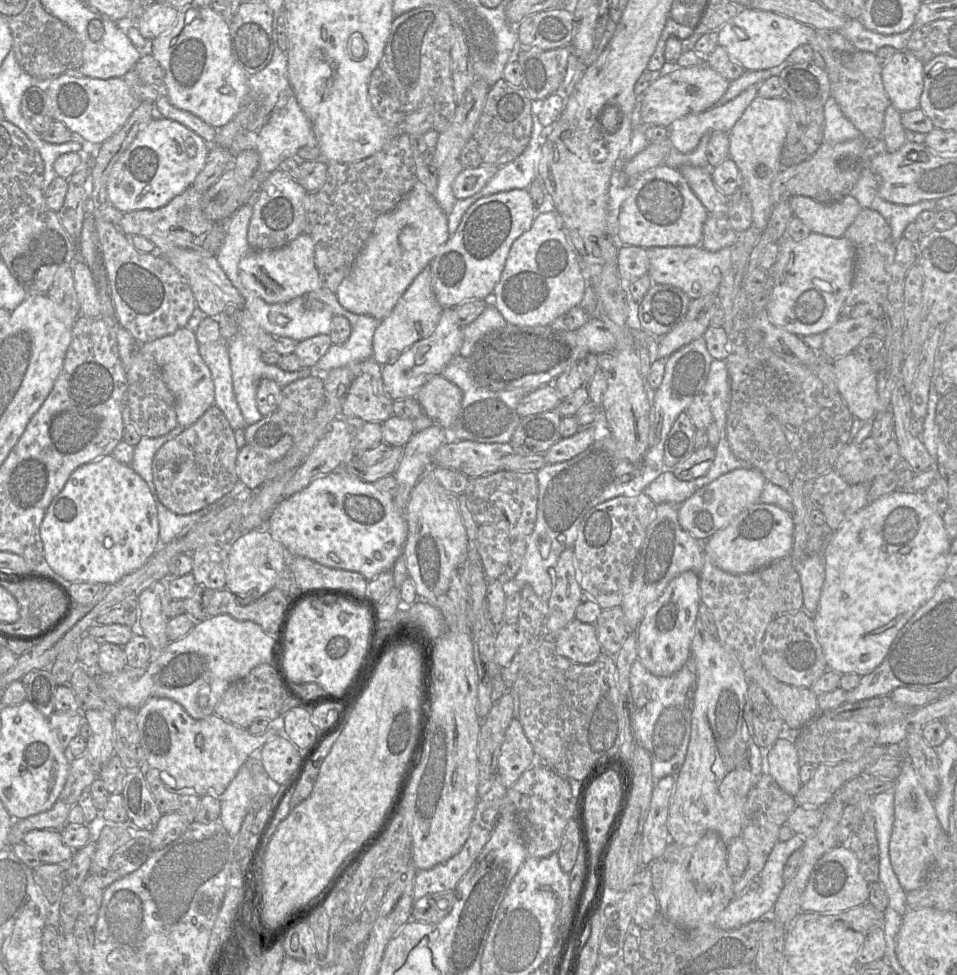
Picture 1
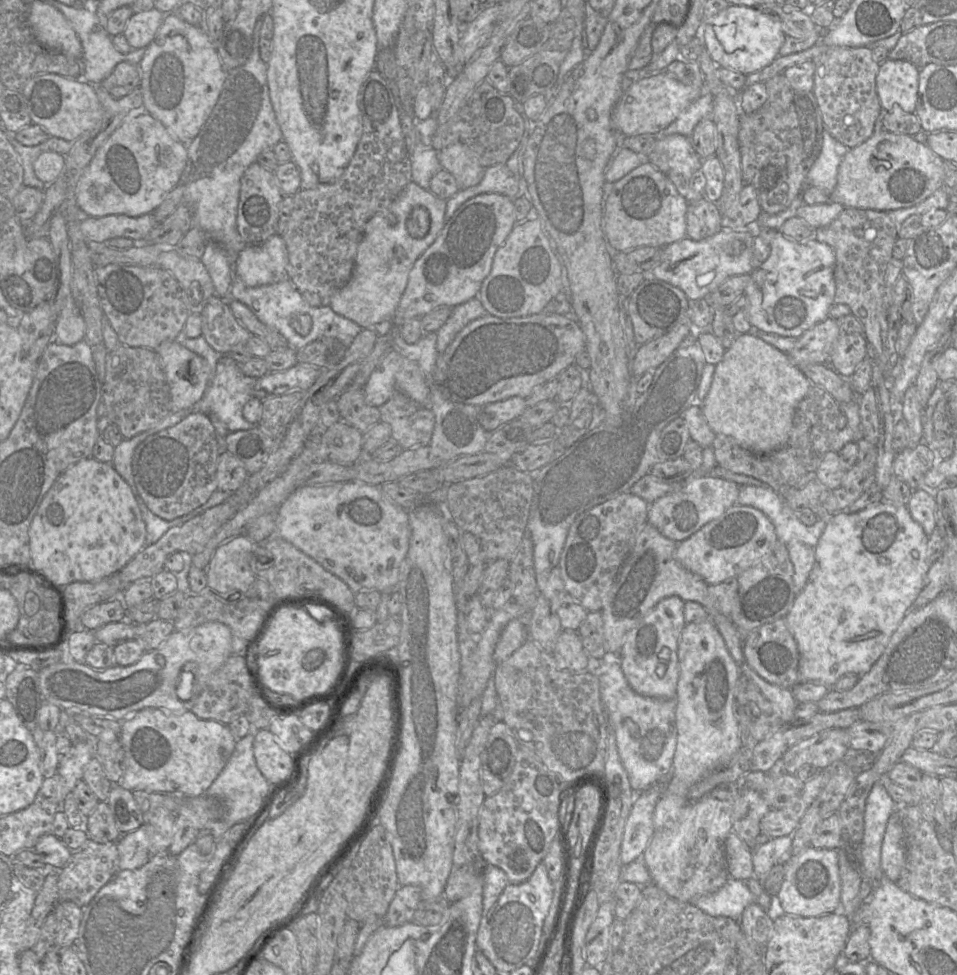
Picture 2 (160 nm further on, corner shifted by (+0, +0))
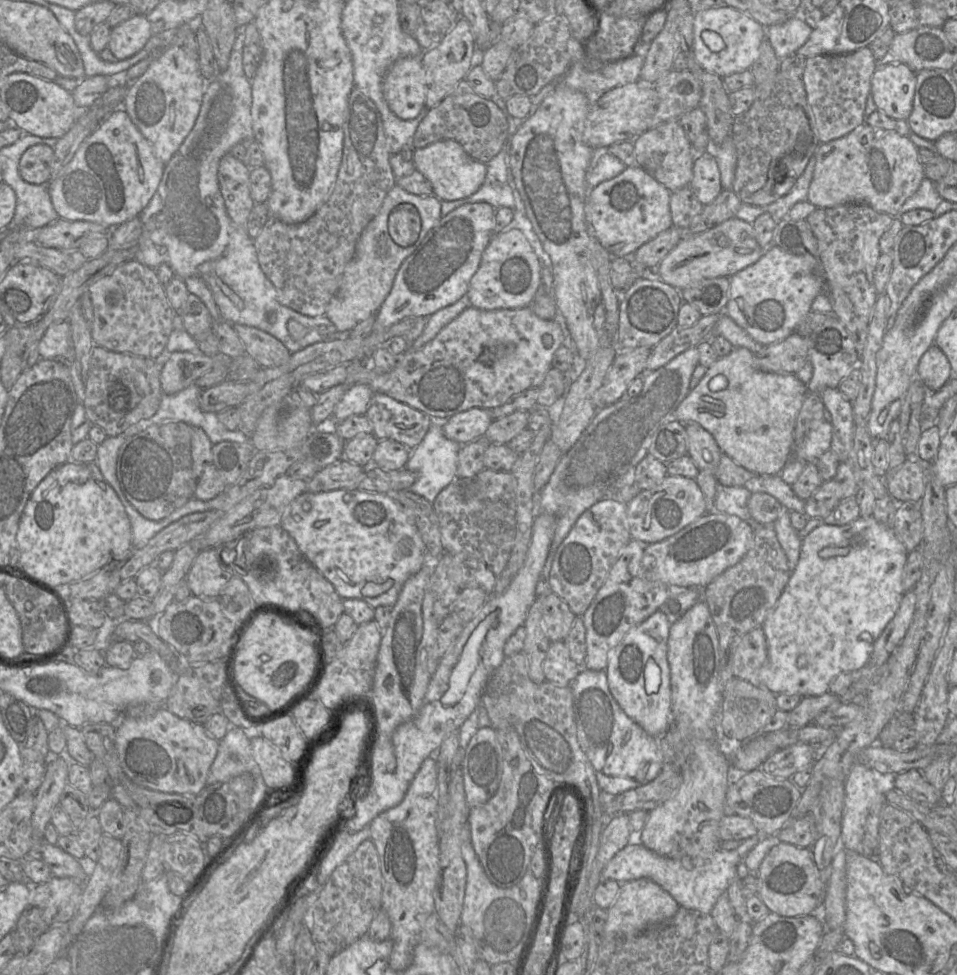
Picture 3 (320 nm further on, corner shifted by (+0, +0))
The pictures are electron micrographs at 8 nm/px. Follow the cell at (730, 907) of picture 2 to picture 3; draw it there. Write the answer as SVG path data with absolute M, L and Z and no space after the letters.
M759 833L742 840L736 849L721 848L702 859L669 858L658 855L642 843L628 844L607 863L600 877L601 880L612 879L619 883L640 878L650 879L667 891L679 906L710 913L720 895L726 893L729 885L737 878L737 865L743 861L751 871L751 875L756 875L771 848L781 842L775 835L770 835L766 839L764 836L766 835Z

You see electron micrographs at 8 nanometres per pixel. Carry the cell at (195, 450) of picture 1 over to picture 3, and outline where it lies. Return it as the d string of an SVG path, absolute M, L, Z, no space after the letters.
M177 421L154 425L128 438L118 451L116 474L127 500L145 518L160 521L194 497L198 479L192 468L193 427Z

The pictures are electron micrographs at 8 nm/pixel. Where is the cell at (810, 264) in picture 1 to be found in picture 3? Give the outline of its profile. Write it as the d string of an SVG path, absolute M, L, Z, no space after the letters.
M771 245L769 248L764 249L762 256L753 264L747 266L746 268L736 272L730 276L730 288L729 288L729 299L725 305L724 312L726 315L731 317L740 327L742 327L751 338L766 346L782 341L791 335L798 323L803 319L803 317L811 311L811 304L814 298L824 291L824 272L822 271L822 265L818 258L811 254L794 254L787 252L777 245Z

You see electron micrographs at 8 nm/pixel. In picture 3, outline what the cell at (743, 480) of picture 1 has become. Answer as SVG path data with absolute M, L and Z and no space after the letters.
M667 475L657 486L644 489L627 503L631 538L655 543L679 532L708 513L705 497L695 479Z

